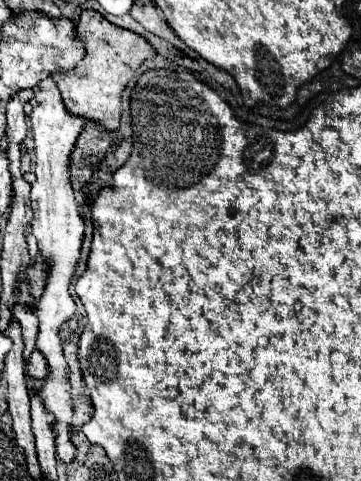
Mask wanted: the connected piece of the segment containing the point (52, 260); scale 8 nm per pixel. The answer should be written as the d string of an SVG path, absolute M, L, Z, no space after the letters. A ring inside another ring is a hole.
M46 78L36 84L34 88L32 104L32 132L34 132L34 144L36 144L36 164L34 174L36 182L32 184L32 210L34 210L34 222L32 232L38 240L38 246L42 248L42 256L48 262L48 282L44 288L42 298L36 306L36 316L40 318L40 332L36 348L46 356L48 360L48 372L50 378L42 384L40 396L44 406L58 418L54 432L56 432L56 454L58 458L68 464L72 462L76 454L76 446L70 442L70 418L72 418L72 402L70 402L70 386L68 386L68 372L66 372L66 360L62 354L62 340L60 340L60 326L74 314L74 300L70 296L70 280L74 276L78 258L80 258L80 246L84 238L84 222L78 212L78 204L74 198L74 190L70 184L70 152L76 144L78 134L82 132L86 120L80 116L70 116L64 108L62 96L58 92L58 86L52 78Z

